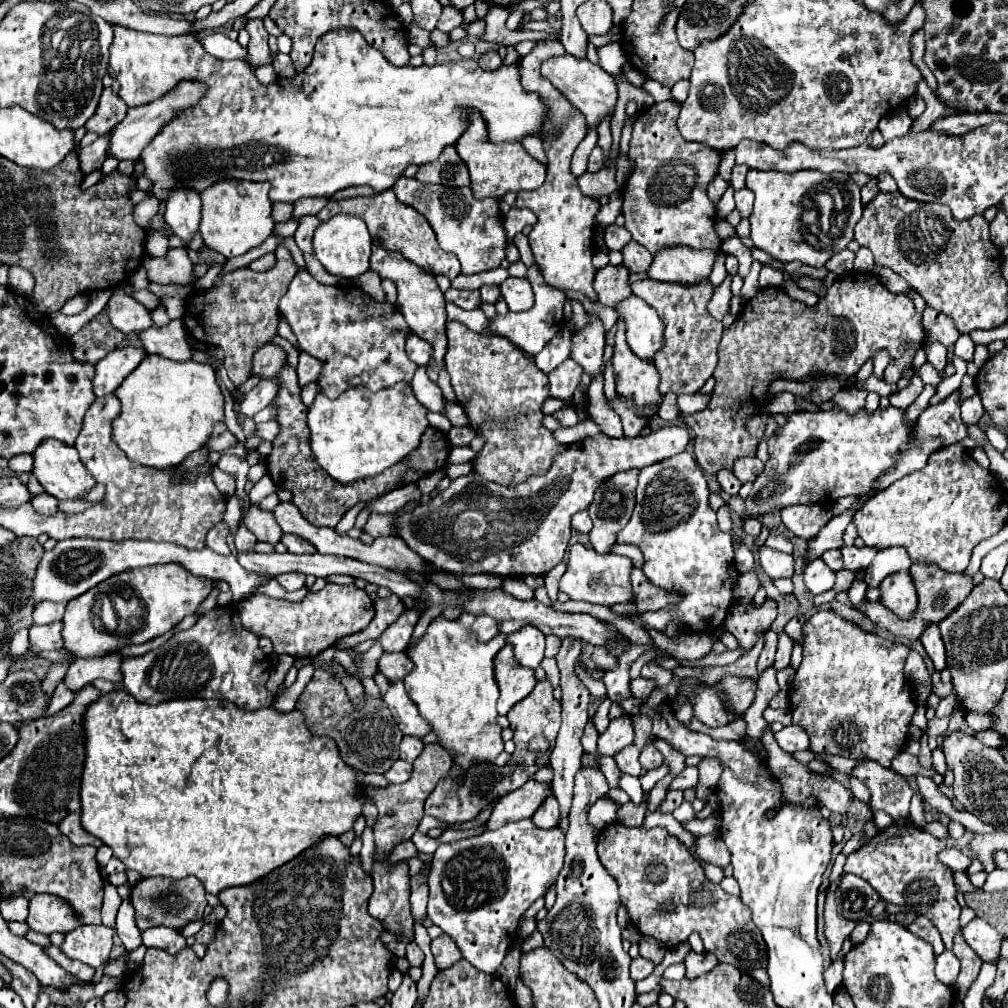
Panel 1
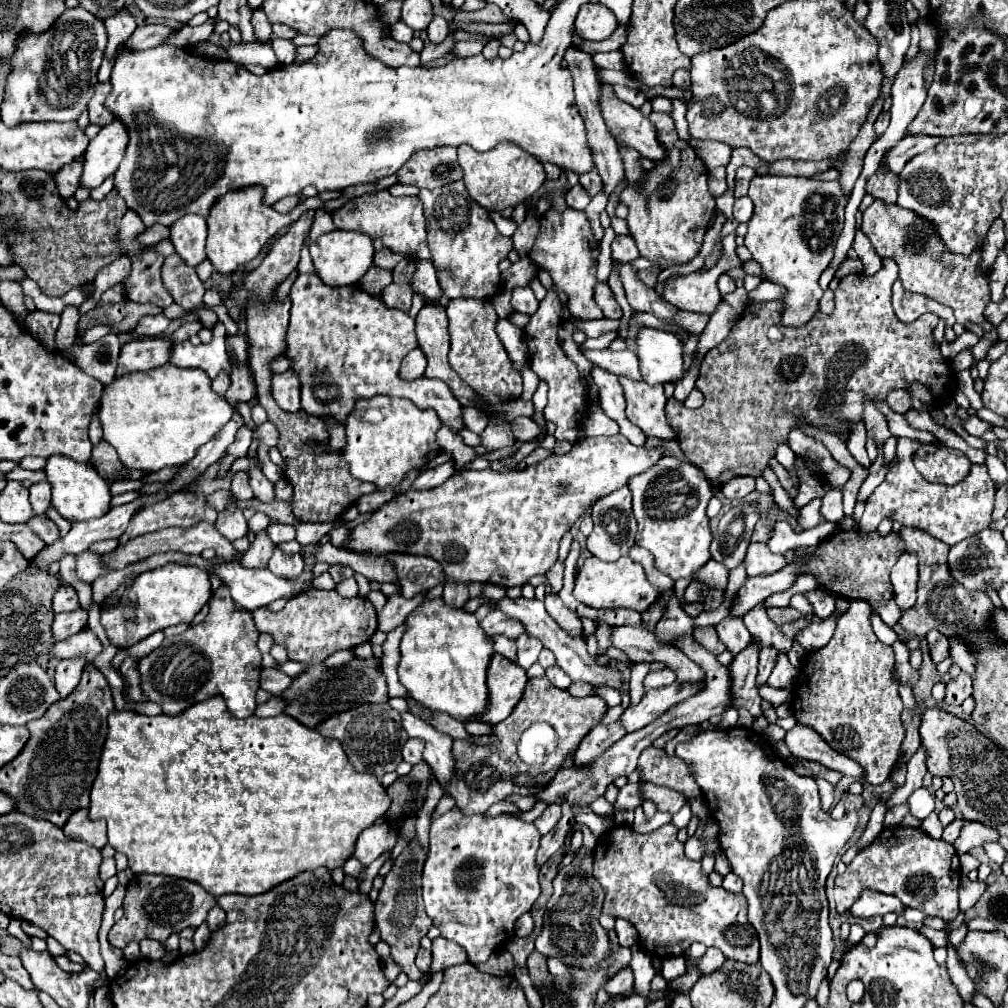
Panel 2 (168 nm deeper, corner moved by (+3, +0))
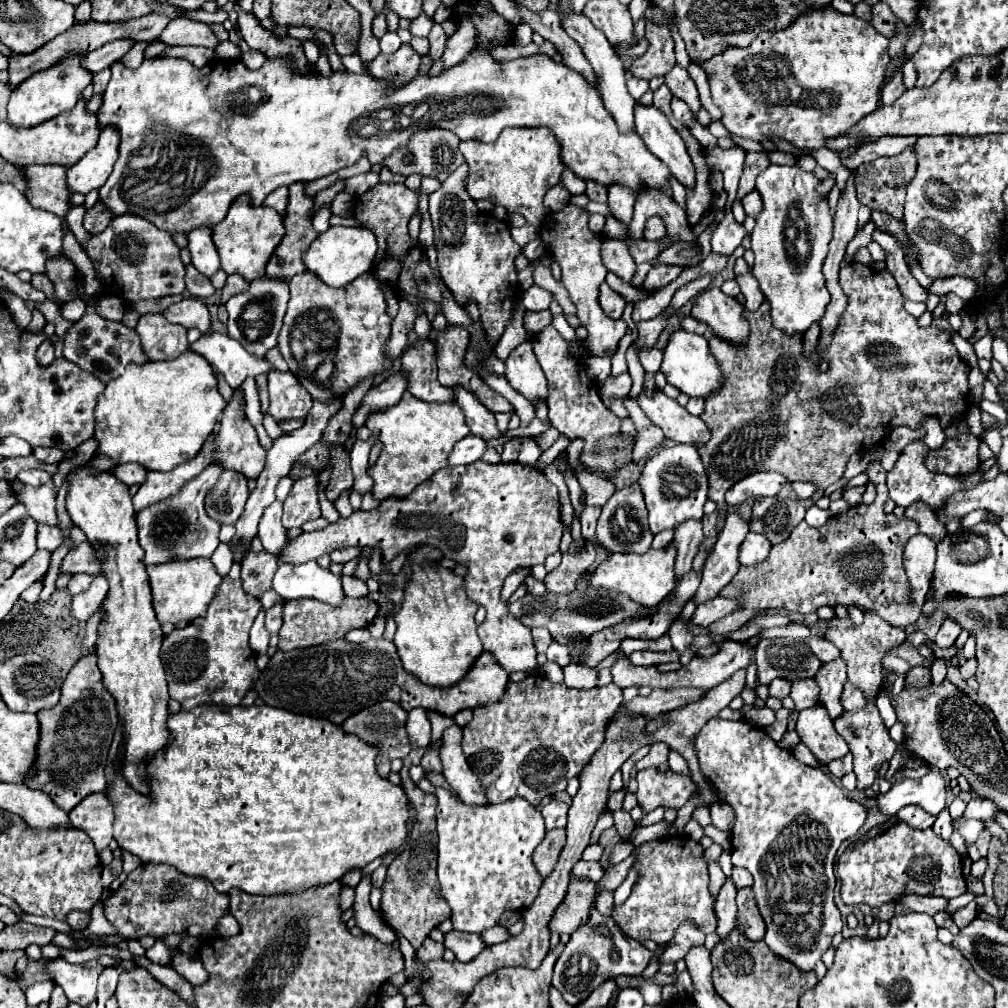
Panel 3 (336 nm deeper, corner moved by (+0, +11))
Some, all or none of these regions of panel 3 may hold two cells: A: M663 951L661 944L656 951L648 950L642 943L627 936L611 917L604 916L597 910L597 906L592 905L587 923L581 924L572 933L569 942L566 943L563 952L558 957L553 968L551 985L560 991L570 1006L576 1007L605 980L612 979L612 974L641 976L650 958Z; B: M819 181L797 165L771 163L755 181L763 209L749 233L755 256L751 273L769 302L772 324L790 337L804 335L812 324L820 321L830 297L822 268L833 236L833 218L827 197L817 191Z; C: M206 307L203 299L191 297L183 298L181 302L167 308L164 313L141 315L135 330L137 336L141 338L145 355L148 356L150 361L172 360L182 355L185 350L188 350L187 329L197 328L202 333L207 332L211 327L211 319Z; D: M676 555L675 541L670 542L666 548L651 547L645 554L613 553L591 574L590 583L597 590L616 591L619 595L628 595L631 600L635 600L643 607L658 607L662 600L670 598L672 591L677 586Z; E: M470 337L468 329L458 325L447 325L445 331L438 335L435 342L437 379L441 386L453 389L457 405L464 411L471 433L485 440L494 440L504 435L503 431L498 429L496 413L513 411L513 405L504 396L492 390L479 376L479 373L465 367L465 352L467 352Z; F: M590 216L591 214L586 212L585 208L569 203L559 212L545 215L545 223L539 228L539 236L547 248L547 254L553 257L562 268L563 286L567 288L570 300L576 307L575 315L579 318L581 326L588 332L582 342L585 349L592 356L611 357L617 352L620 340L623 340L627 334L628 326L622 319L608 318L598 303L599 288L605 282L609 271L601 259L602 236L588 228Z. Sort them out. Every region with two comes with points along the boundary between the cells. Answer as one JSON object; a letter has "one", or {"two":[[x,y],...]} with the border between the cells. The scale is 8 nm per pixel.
{"A":"one","B":"one","C":{"two":[[163,313],[162,315],[166,319],[179,323],[186,329]]},"D":"one","E":{"two":[[453,389],[457,385],[463,387],[495,414]]},"F":"one"}

